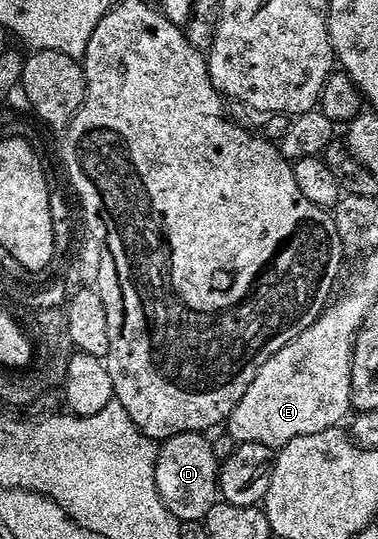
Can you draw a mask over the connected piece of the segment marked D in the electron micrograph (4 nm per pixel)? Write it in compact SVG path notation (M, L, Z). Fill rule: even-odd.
M205 433L174 434L158 446L154 465L156 488L162 502L179 522L205 519L208 508L219 497L218 467L220 461L213 454L211 439Z

